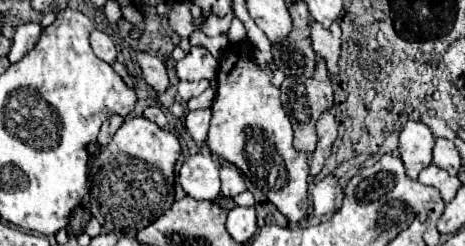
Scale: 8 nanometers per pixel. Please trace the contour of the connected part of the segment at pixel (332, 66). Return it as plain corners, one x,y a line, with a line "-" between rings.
315,20
309,22
309,32
311,32
313,50
319,56
325,58
329,72
337,74
337,60
339,60
339,52
341,52
341,40
335,38
329,30
321,28
321,24
317,24

